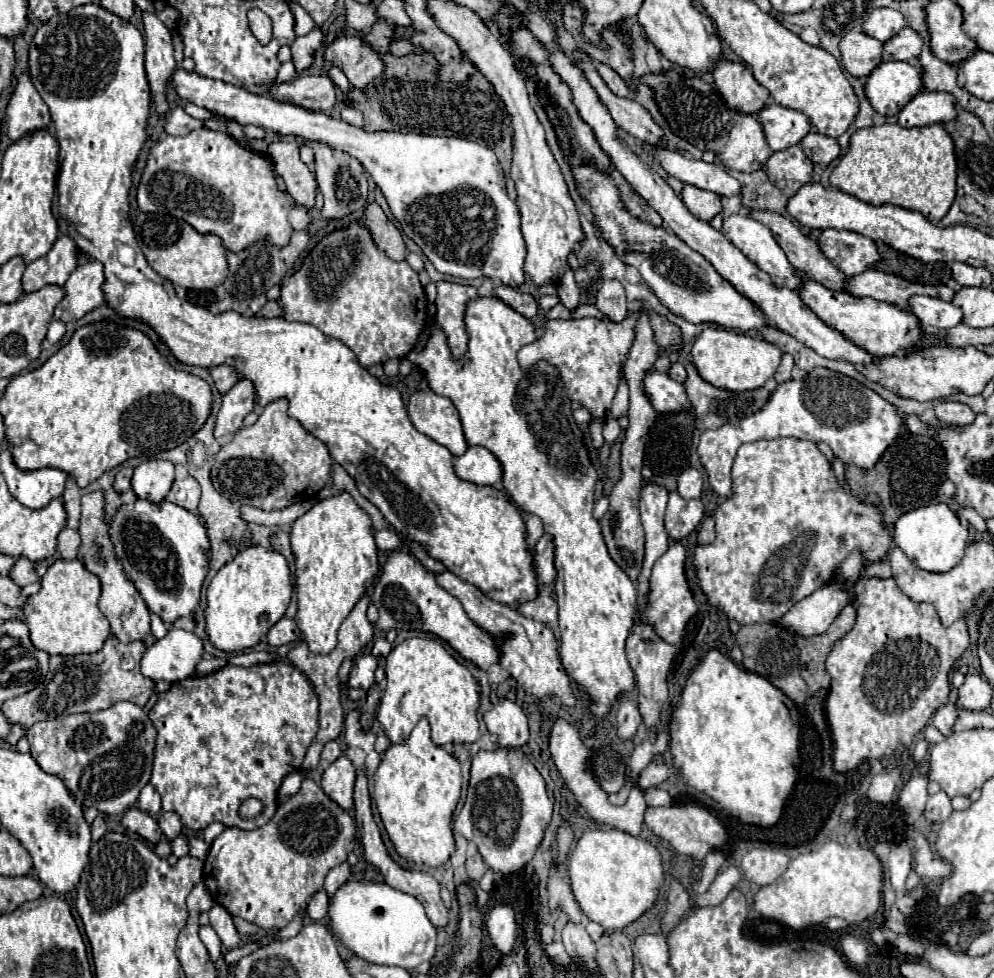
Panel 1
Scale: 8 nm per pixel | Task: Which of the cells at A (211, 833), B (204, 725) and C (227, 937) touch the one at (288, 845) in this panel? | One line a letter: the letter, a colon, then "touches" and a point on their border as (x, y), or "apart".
A: touches (217, 836)
B: touches (256, 828)
C: touches (224, 907)

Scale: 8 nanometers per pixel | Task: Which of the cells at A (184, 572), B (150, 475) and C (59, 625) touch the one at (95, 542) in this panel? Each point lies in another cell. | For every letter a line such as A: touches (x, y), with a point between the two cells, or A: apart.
A: touches (123, 569)
B: apart
C: touches (100, 592)

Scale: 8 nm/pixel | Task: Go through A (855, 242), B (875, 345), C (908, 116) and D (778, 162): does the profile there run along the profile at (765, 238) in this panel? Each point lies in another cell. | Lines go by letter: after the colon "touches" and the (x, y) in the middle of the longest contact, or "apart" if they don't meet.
A: apart
B: touches (800, 279)
C: apart
D: apart

